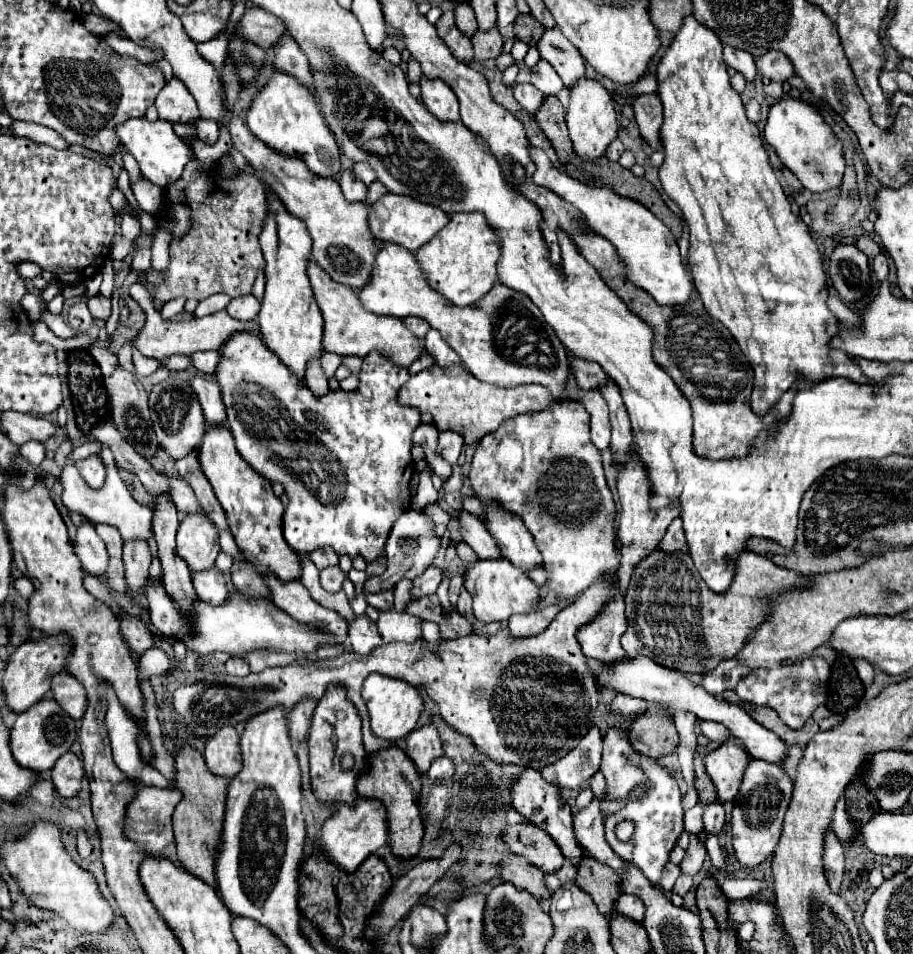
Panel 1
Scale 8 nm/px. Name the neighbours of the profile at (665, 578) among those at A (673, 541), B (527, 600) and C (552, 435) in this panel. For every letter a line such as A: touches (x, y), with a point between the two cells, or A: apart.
A: touches (671, 551)
B: apart
C: touches (626, 627)

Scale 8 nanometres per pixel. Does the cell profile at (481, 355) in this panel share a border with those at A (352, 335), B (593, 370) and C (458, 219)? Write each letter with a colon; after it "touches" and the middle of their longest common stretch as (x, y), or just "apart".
A: touches (373, 312)
B: touches (568, 363)
C: touches (440, 292)

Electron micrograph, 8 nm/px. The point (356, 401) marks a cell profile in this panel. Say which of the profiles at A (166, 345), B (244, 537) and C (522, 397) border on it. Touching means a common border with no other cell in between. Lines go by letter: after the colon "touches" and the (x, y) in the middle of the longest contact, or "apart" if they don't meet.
A: touches (237, 332)
B: touches (244, 457)
C: touches (402, 405)

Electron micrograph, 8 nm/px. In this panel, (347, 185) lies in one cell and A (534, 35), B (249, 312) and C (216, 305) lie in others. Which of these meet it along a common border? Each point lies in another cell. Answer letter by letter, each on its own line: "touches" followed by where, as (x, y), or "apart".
A: apart
B: apart
C: apart

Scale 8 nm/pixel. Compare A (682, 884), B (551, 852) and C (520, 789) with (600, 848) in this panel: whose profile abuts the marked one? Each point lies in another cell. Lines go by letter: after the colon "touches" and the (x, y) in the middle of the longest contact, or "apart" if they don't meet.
A: apart
B: apart
C: touches (574, 834)

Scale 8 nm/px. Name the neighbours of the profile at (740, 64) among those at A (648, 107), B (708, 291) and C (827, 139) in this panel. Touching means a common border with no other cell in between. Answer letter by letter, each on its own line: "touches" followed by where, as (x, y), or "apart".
A: apart
B: touches (722, 57)
C: apart

